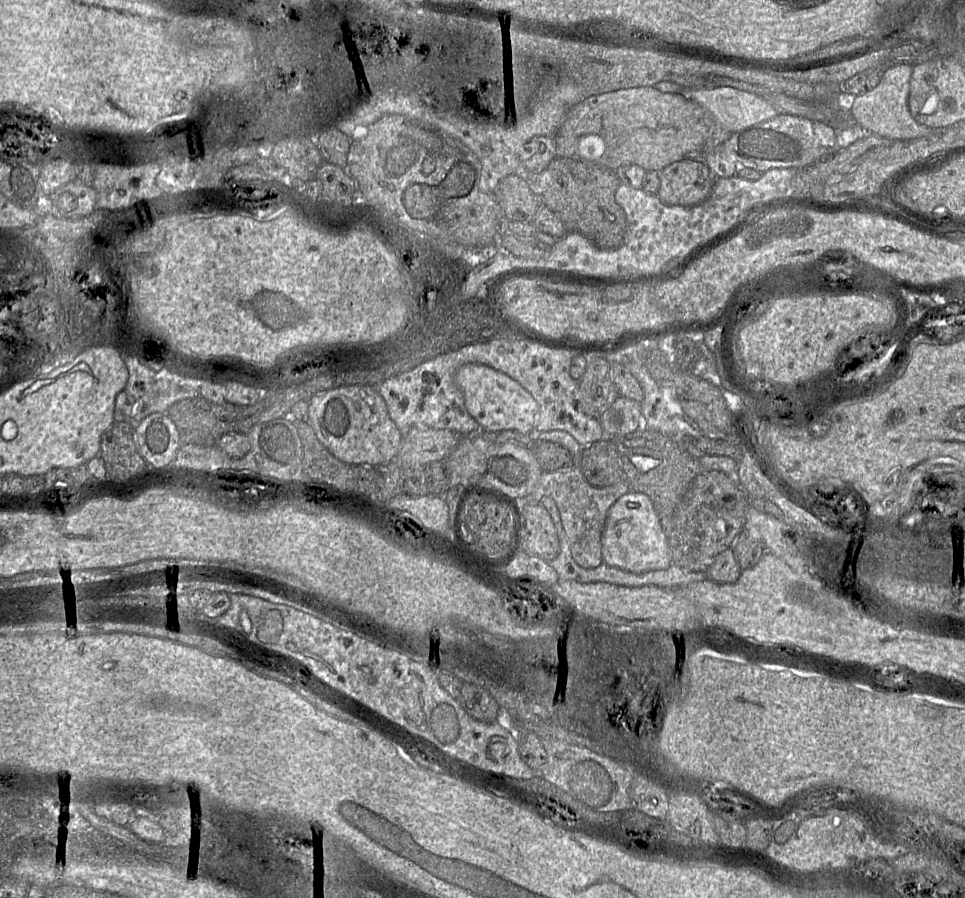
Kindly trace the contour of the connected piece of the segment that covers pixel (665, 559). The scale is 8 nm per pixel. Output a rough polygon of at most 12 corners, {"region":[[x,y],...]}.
{"region":[[629,491],[610,508],[603,562],[667,569],[672,552],[651,499]]}

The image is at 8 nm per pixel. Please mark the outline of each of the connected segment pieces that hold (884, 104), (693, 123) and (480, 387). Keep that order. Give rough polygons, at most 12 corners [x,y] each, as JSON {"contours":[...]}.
{"contours":[[[916,64],[892,65],[851,99],[866,133],[910,140],[936,131],[908,109]],[[650,86],[592,95],[555,132],[556,157],[612,170],[705,162],[730,135]],[[465,364],[455,383],[481,430],[535,431],[538,403],[519,382]]]}

